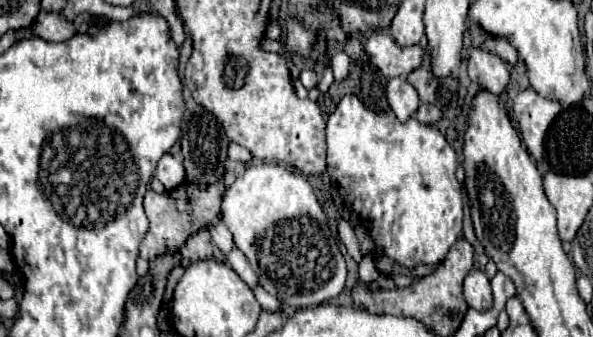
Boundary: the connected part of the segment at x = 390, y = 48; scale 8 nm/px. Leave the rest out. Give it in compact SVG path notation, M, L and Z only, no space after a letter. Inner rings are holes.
M376 32L366 40L364 52L370 56L372 64L382 74L386 74L386 78L396 78L408 76L414 68L418 68L426 50L422 50L420 46L400 48L392 36Z

